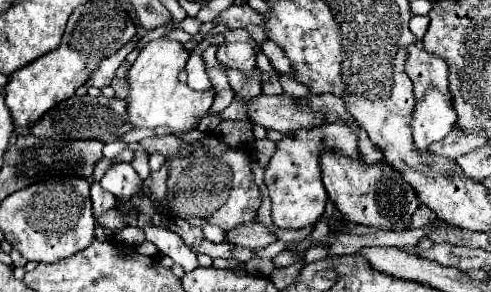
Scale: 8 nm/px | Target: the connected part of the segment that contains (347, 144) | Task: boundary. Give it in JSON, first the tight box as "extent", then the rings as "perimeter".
{"extent":[264,120,360,230],"perimeter":[[[336,120],[332,124],[324,122],[322,126],[310,130],[294,130],[288,132],[280,142],[276,142],[276,150],[264,172],[264,184],[272,200],[272,222],[278,228],[298,230],[308,224],[314,224],[324,214],[328,200],[322,184],[322,168],[320,168],[320,156],[324,148],[326,150],[330,148],[340,156],[360,158],[358,136],[342,120]]]}

